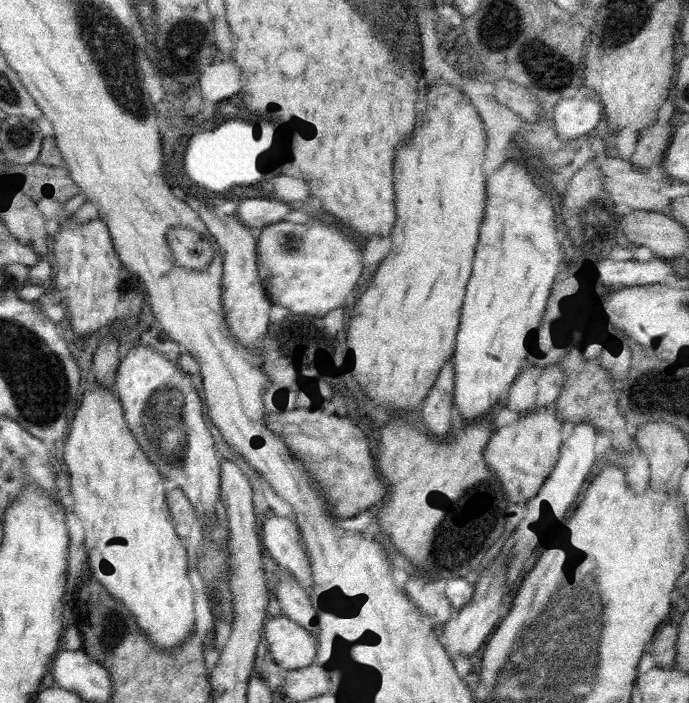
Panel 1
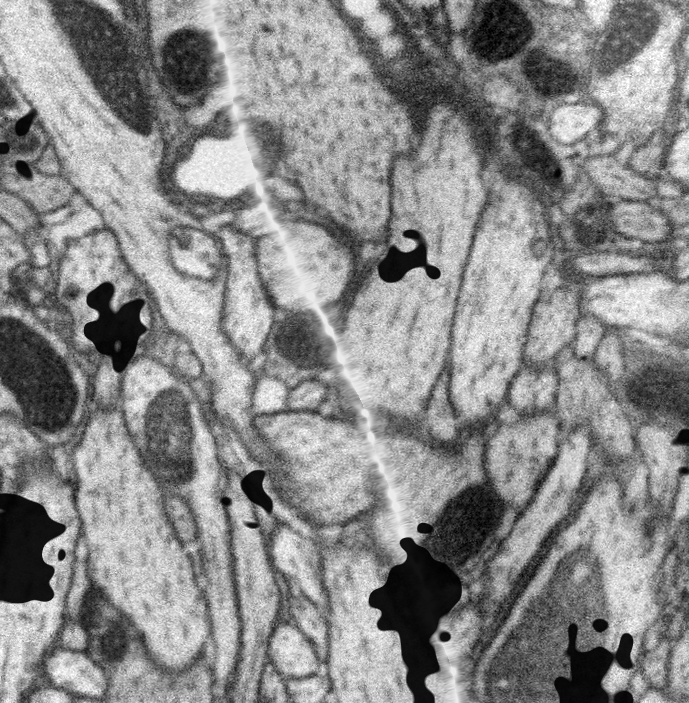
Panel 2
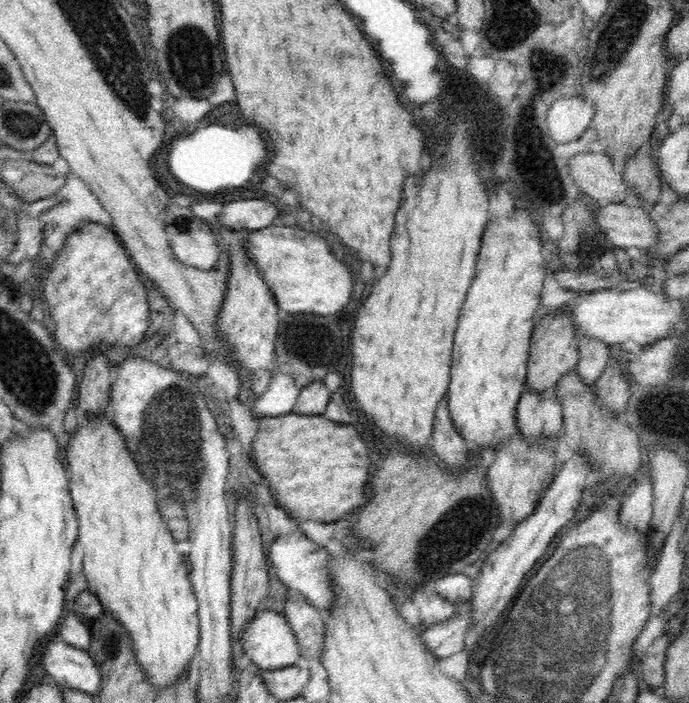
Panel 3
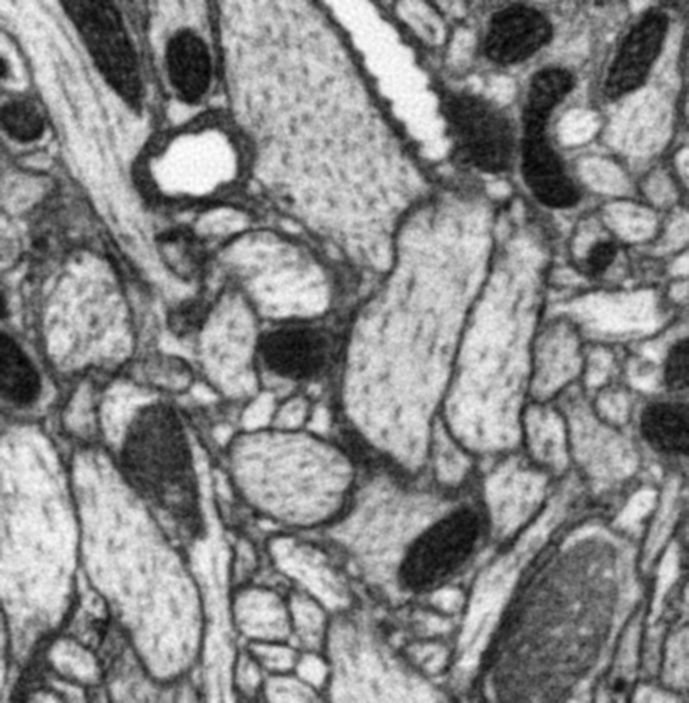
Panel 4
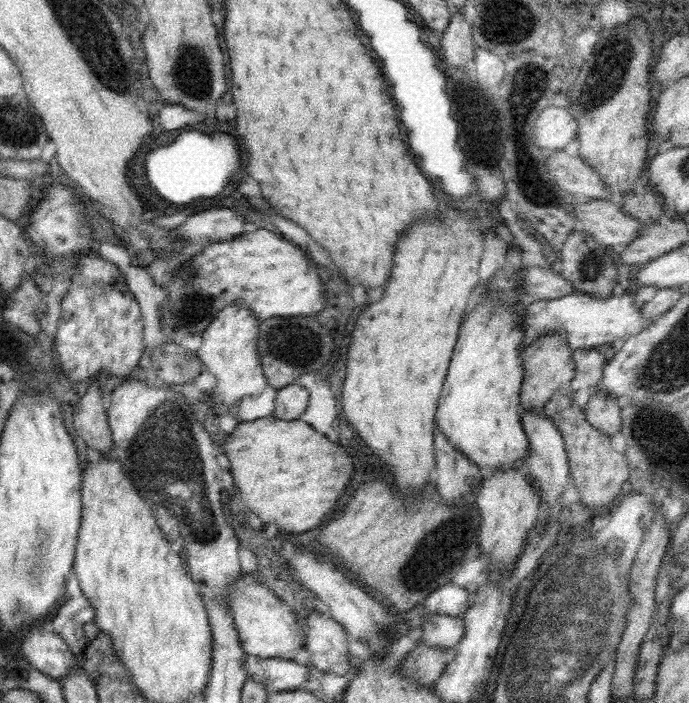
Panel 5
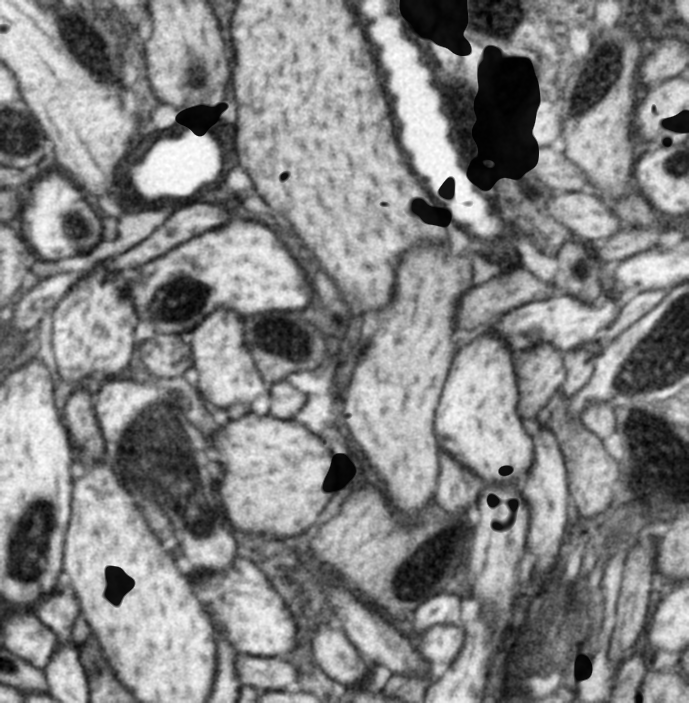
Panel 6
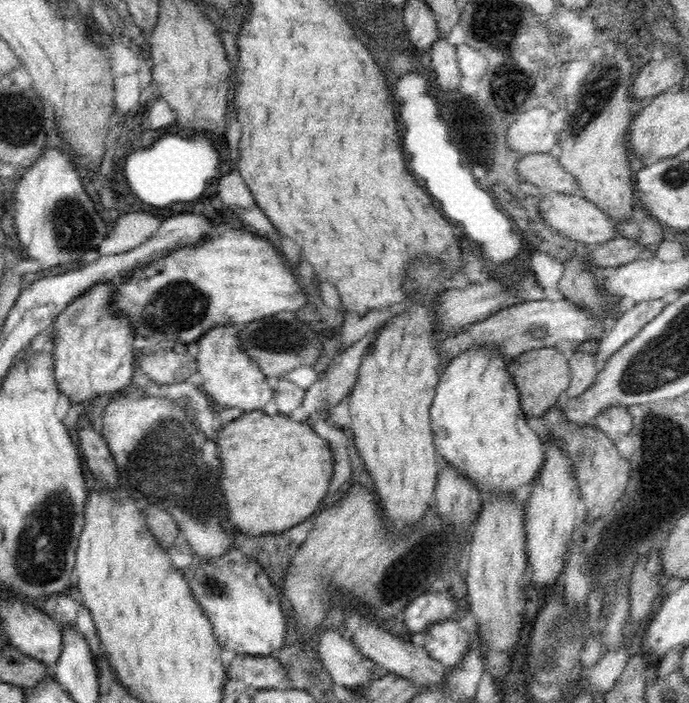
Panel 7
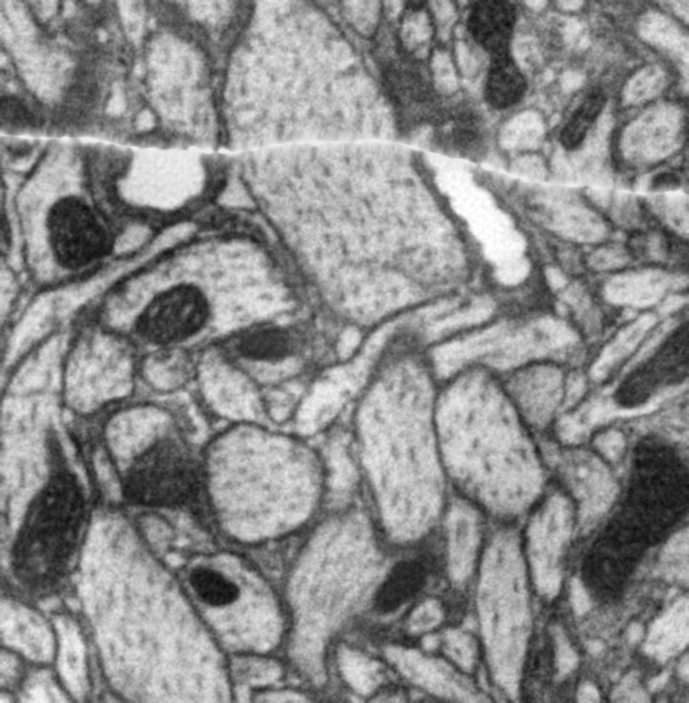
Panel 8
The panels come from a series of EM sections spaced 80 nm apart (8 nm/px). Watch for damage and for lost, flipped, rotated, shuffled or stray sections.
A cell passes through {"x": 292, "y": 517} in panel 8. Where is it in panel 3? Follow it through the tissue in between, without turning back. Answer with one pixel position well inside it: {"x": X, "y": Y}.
{"x": 320, "y": 470}

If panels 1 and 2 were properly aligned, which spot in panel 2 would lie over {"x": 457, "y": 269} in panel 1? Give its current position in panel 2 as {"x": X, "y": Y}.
{"x": 451, "y": 258}

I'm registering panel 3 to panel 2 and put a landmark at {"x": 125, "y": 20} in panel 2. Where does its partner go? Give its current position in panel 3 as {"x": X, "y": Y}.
{"x": 130, "y": 8}

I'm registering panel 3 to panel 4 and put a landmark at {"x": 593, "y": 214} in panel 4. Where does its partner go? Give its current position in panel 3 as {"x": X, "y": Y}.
{"x": 578, "y": 217}

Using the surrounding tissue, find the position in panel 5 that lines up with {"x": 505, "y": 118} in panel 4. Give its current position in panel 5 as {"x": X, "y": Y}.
{"x": 497, "y": 108}

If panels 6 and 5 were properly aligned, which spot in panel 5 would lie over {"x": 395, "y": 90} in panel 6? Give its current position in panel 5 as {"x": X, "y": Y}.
{"x": 402, "y": 97}

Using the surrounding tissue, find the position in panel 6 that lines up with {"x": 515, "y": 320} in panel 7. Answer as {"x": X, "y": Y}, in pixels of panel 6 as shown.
{"x": 512, "y": 326}

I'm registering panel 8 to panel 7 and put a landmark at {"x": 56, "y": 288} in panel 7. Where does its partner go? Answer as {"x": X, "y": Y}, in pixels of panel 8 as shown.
{"x": 65, "y": 293}

